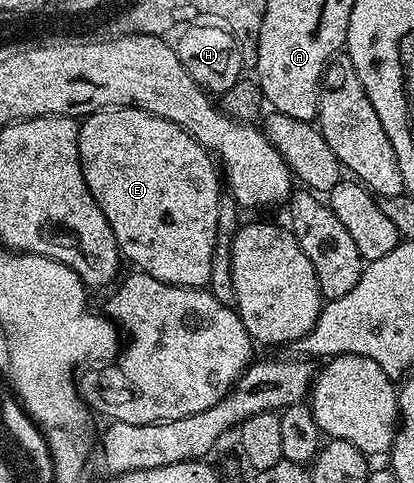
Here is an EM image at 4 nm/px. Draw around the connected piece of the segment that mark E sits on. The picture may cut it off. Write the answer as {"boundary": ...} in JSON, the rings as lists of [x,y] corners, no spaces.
{"boundary":[[[118,106],[108,110],[96,110],[94,114],[88,115],[80,123],[79,160],[83,168],[83,180],[87,180],[87,188],[91,192],[91,196],[95,196],[95,204],[99,204],[99,208],[103,212],[104,225],[112,235],[120,253],[126,259],[129,257],[137,265],[134,267],[138,271],[155,276],[160,282],[166,282],[172,286],[208,287],[211,276],[211,260],[217,239],[217,209],[219,208],[219,200],[223,196],[223,182],[209,151],[204,150],[182,126],[171,120],[163,120],[146,110],[137,110],[134,106]]]}

